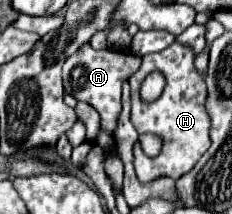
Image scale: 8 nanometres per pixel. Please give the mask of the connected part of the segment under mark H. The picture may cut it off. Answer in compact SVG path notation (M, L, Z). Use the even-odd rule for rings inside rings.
M174 42L162 52L156 54L146 54L142 58L140 70L130 78L130 88L132 88L132 124L138 134L158 134L164 140L164 148L160 156L148 158L142 152L140 142L134 144L134 166L136 166L136 176L140 182L150 182L162 174L170 178L180 178L182 174L190 172L198 158L210 148L210 136L208 136L208 114L204 110L204 100L206 100L206 84L204 76L200 76L194 70L194 52L188 46L182 46ZM154 70L160 70L166 76L166 88L162 96L152 102L144 104L138 96L140 82Z

